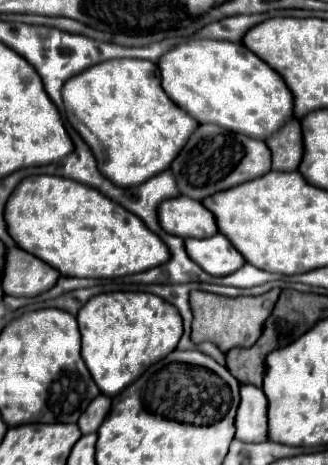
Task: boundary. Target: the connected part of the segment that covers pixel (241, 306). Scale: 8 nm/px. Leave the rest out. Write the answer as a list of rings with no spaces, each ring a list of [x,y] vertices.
[[[271,289],[259,297],[221,297],[205,291],[191,291],[189,303],[193,311],[193,331],[191,341],[195,345],[203,341],[215,343],[223,353],[227,353],[233,347],[251,347],[261,335],[263,321],[269,317],[275,301],[279,297],[279,289]]]

